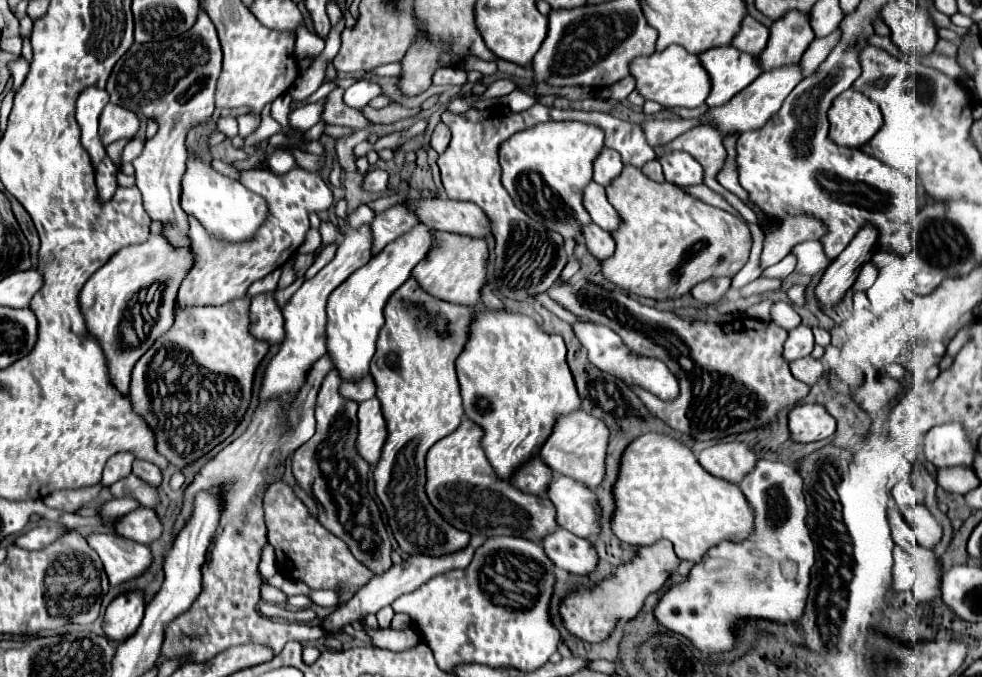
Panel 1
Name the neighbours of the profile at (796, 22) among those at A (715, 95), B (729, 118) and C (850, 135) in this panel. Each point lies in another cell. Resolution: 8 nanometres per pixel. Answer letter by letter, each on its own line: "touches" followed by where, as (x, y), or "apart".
A: touches (759, 64)
B: touches (782, 66)
C: apart

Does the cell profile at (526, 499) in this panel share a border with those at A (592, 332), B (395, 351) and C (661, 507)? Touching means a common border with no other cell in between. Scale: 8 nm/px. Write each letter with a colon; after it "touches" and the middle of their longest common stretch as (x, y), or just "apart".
A: apart
B: touches (426, 482)
C: apart

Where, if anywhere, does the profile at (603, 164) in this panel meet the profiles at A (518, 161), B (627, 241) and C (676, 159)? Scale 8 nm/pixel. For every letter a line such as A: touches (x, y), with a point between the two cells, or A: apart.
A: touches (593, 163)
B: touches (615, 177)
C: apart

